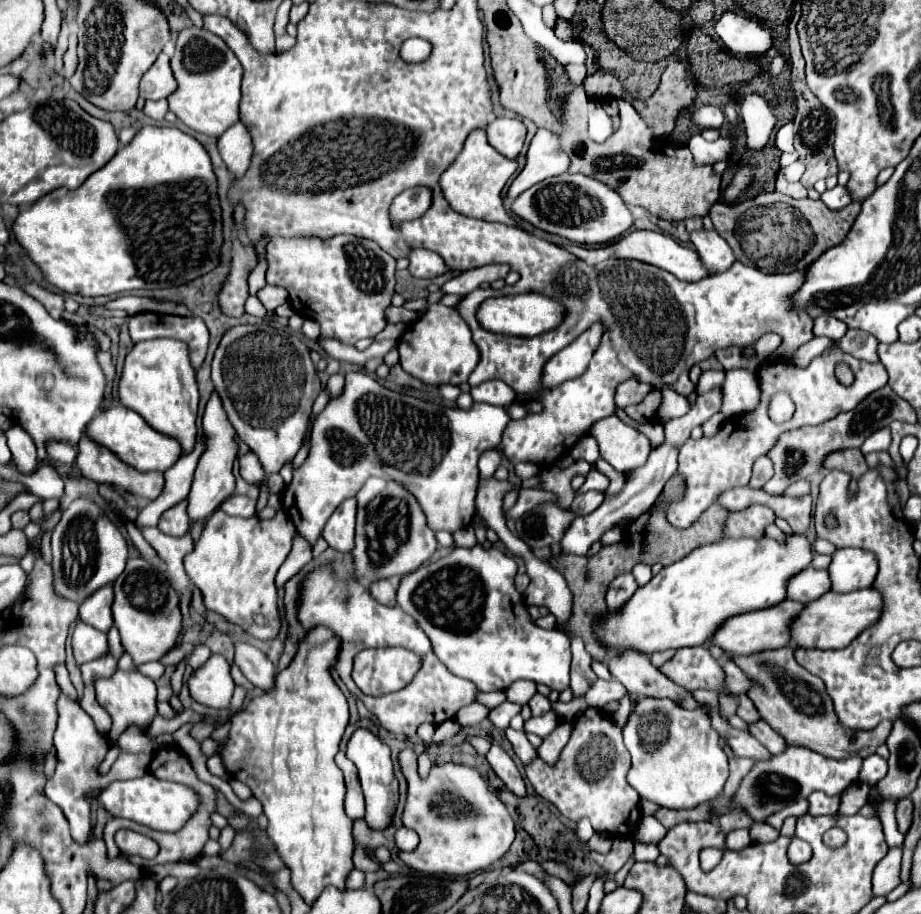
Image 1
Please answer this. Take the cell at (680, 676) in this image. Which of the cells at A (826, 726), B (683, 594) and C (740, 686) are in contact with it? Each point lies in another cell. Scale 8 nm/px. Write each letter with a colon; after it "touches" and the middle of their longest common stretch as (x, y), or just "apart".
A: touches (712, 655)
B: touches (691, 646)
C: touches (724, 675)

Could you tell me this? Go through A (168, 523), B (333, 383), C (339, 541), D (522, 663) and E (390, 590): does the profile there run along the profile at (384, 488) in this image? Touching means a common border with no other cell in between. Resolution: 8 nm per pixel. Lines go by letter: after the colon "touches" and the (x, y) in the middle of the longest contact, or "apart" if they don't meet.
A: apart
B: apart
C: touches (355, 524)
D: touches (414, 570)
E: touches (380, 579)

